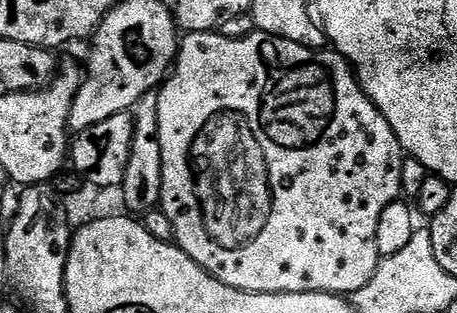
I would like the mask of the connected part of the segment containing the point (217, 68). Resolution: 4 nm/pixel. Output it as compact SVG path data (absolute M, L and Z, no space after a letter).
M217 30L188 33L180 41L176 61L168 73L167 79L161 84L157 92L159 98L159 146L163 150L163 194L161 195L159 208L160 211L167 214L167 218L171 218L173 240L177 247L182 248L195 263L203 266L203 270L207 270L207 274L211 274L219 282L223 282L227 286L235 286L235 290L262 292L263 294L271 294L272 292L290 292L291 294L299 294L300 292L336 292L338 294L352 294L361 290L363 286L371 282L372 276L383 259L379 254L379 246L377 245L379 218L383 218L383 210L387 210L387 206L398 203L399 197L402 195L401 161L403 159L403 149L397 140L395 130L391 130L387 118L383 118L383 114L371 103L367 93L361 89L361 83L357 80L357 73L349 67L348 62L337 51L328 50L329 52L325 52L326 50L321 48L308 48L302 44L296 44L290 40L284 40L278 36L256 30L250 31L250 36L220 36L219 33L220 31Z

